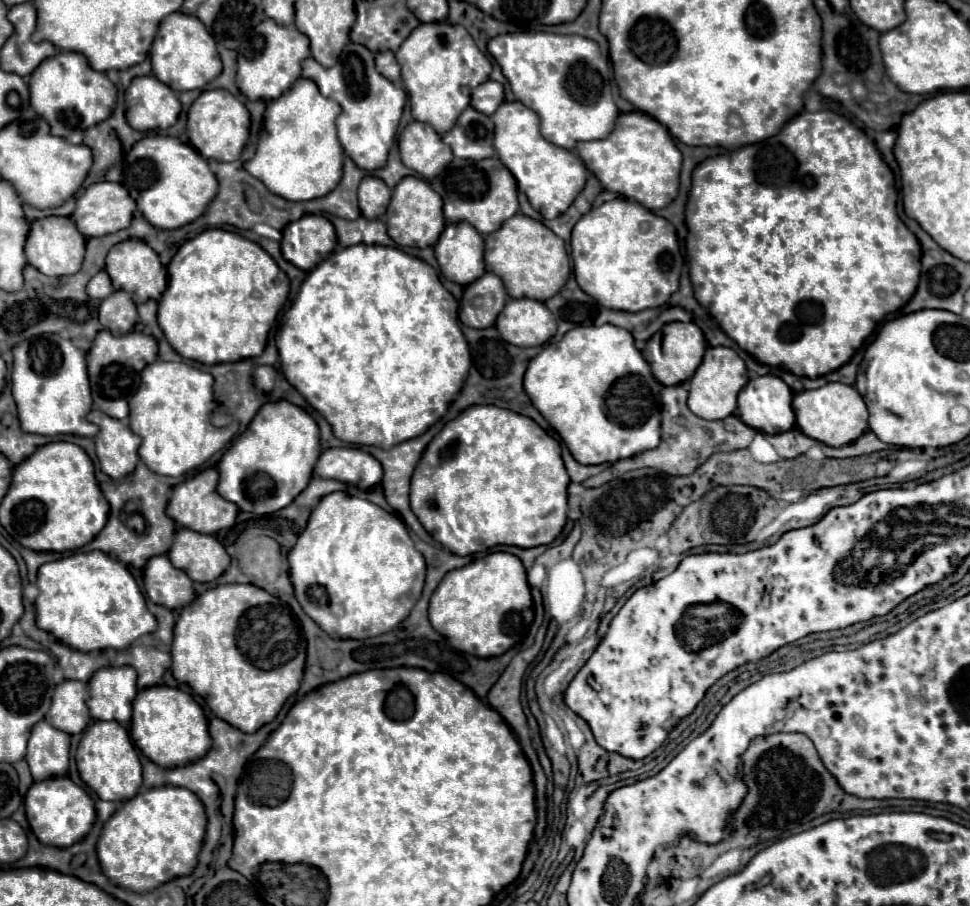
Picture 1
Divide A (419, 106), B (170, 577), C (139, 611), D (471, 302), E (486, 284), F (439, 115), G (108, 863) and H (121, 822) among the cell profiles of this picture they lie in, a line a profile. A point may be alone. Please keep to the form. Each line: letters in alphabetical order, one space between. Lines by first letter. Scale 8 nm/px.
A F
B
C
D E
G H

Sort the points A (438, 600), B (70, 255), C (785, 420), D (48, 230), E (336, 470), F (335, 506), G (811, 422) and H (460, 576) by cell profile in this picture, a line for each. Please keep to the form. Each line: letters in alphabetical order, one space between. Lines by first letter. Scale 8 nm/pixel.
A H
B D
C
E
F
G

